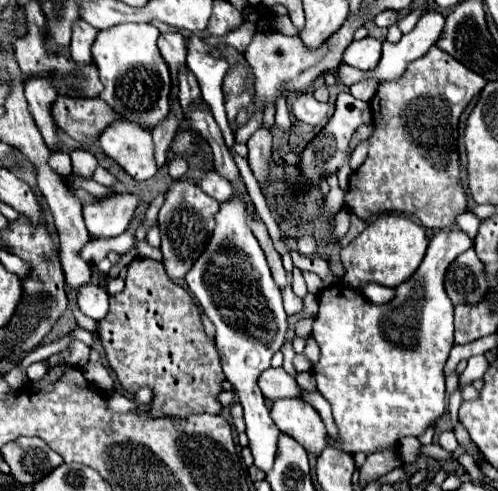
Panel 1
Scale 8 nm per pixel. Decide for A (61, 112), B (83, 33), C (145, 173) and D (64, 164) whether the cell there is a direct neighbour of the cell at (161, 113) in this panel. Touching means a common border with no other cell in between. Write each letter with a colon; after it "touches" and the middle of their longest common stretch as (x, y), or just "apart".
A: touches (110, 107)
B: touches (91, 47)
C: touches (136, 125)
D: apart

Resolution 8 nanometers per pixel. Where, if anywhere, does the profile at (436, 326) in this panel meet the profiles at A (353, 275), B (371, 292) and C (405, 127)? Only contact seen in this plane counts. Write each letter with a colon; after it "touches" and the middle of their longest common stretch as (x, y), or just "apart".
A: touches (417, 267)
B: touches (375, 302)
C: touches (445, 228)

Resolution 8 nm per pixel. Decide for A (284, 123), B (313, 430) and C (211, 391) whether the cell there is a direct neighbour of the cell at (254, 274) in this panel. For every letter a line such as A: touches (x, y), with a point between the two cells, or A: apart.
A: apart
B: touches (274, 422)
C: touches (219, 359)

